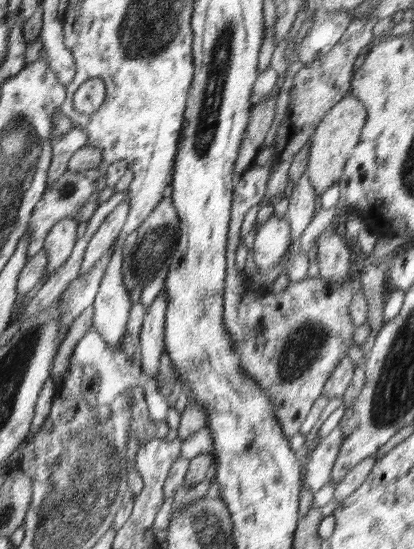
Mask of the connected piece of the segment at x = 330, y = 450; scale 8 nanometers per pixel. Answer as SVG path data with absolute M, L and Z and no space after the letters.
M337 426L321 442L315 442L307 448L304 444L301 452L298 453L302 468L306 464L308 453L311 453L303 480L307 489L313 493L319 491L323 485L327 485L330 481L332 467L337 459L342 439L341 428Z

